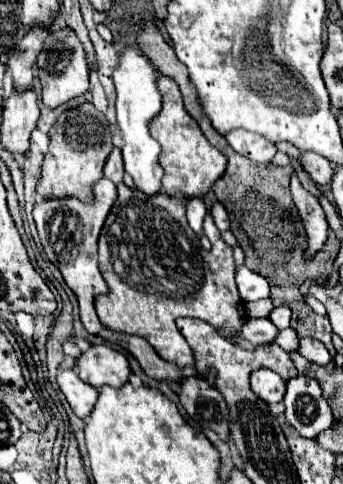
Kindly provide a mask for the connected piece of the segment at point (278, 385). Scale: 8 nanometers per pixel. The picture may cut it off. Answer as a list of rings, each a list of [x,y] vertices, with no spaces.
[[[255,370],[251,374],[251,390],[267,404],[281,402],[285,396],[285,382],[273,370]]]

